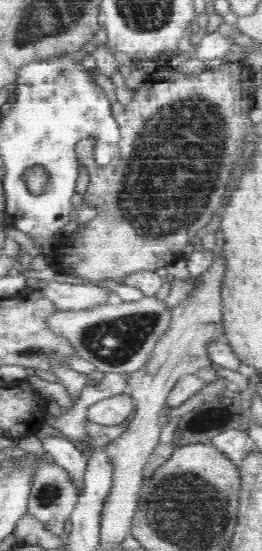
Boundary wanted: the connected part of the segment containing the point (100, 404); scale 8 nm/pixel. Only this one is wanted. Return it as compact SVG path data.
M125 392L93 403L88 407L85 415L89 423L120 425L132 415L134 405L133 399Z

